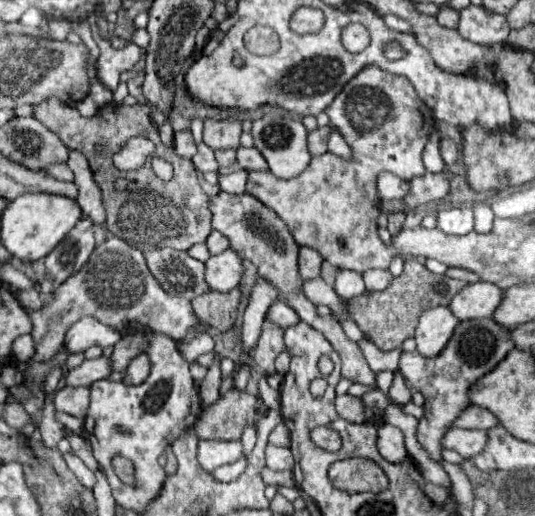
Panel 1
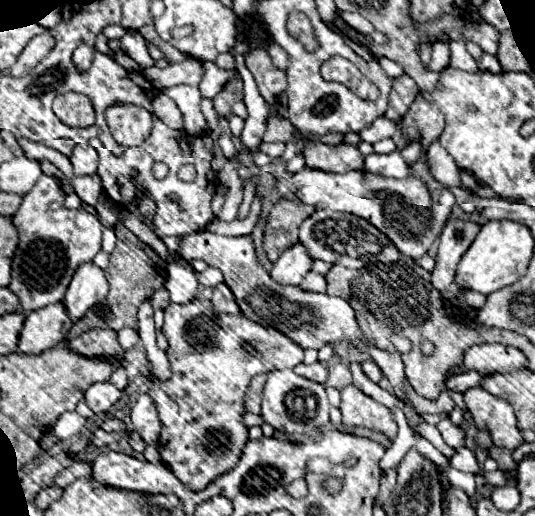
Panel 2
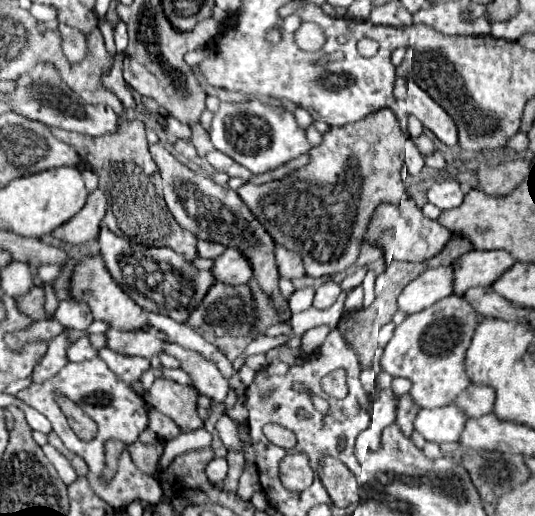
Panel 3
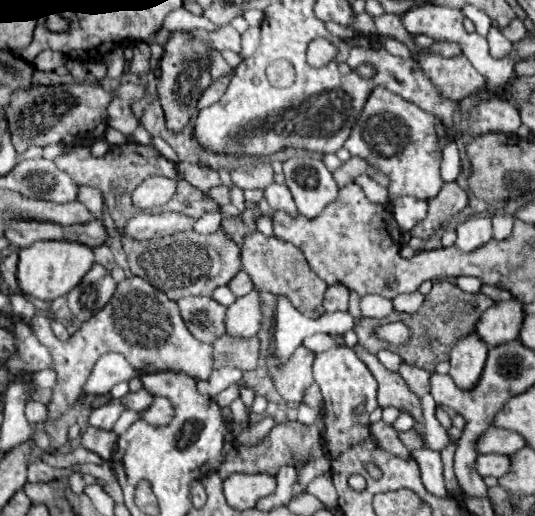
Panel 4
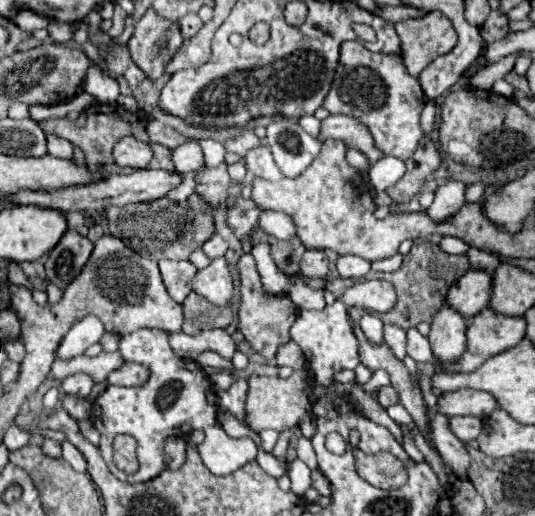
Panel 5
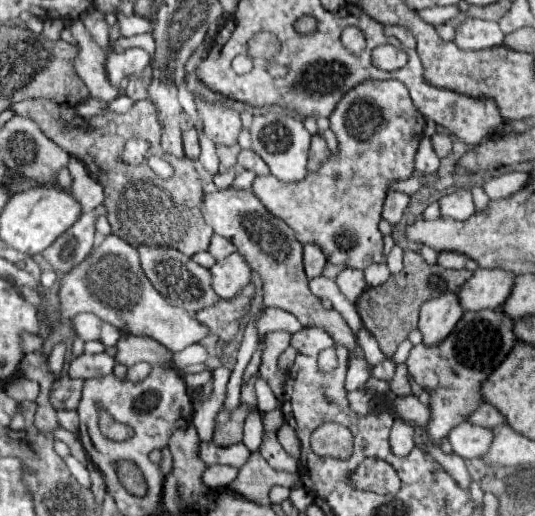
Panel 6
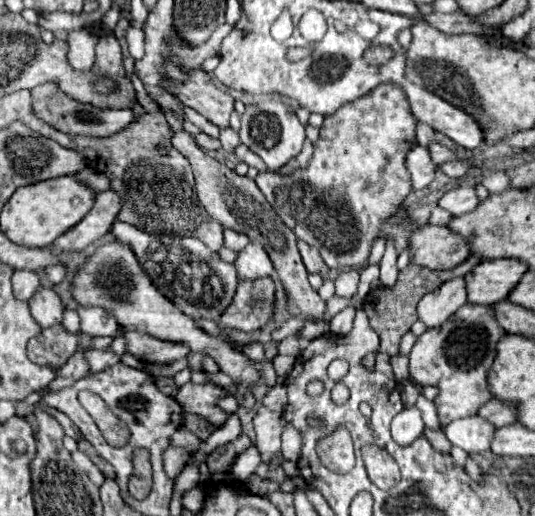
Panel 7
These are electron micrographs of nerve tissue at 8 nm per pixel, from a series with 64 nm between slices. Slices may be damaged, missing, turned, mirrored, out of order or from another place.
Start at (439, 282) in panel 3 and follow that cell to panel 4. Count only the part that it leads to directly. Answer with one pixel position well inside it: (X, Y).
(468, 361)

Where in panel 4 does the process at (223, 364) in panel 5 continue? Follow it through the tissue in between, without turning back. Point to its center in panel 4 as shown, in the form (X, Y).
(226, 399)

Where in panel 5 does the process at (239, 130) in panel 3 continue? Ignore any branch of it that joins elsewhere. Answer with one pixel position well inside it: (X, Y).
(294, 149)

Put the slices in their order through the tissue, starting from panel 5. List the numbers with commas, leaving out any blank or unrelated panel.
5, 4, 1, 6, 2, 7, 3

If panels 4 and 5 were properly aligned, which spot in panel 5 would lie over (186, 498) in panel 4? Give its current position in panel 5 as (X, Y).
(164, 459)

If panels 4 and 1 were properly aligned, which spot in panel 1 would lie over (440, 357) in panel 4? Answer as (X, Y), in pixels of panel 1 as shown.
(408, 337)

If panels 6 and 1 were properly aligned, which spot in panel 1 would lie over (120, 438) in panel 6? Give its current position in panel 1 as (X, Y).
(127, 440)

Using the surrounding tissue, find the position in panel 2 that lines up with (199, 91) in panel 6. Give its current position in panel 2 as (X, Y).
(383, 424)

